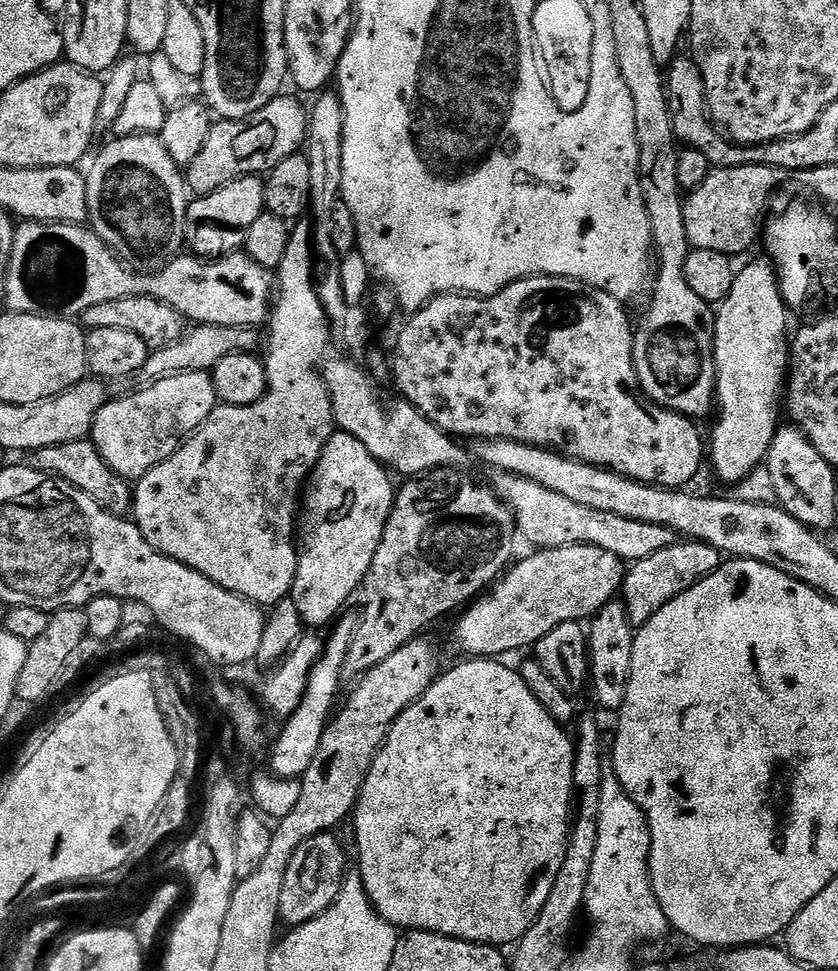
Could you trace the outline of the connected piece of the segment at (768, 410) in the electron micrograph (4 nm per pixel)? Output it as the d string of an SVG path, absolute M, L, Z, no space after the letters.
M764 258L737 271L734 286L730 286L730 294L719 304L715 313L716 395L714 400L718 405L718 412L720 408L720 417L712 428L712 440L710 436L710 464L716 467L717 474L728 484L736 484L739 480L746 479L759 464L761 467L767 461L770 442L774 442L774 434L781 423L782 385L790 371L788 315L790 309L780 293L776 269Z

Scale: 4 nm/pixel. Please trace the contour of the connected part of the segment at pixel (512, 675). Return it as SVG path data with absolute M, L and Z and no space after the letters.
M468 658L463 662L465 664L437 676L430 690L396 719L374 758L354 809L356 848L360 851L358 871L378 915L396 925L397 929L439 932L441 936L469 940L471 944L512 946L522 934L526 934L526 930L530 930L534 918L538 918L542 906L546 906L546 898L558 879L558 869L566 859L576 746L573 737L564 733L565 725L557 722L546 706L530 694L530 686L522 682L515 667L507 668L496 658Z

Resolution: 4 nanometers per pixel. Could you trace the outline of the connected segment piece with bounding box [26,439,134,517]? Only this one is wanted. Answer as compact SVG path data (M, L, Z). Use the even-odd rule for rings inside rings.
M91 439L78 442L66 442L62 446L46 446L42 450L34 450L26 460L27 467L38 470L47 476L57 476L60 480L70 482L78 490L82 490L98 506L102 506L111 516L127 517L134 508L134 488L129 481L122 479L117 472L110 470L93 446Z

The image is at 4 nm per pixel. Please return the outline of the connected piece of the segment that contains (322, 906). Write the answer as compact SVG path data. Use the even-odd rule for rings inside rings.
M323 832L314 838L306 838L298 850L294 850L294 858L290 858L290 866L286 866L286 882L282 882L282 898L280 899L280 919L288 926L305 924L321 916L338 898L340 888L344 885L344 848L335 840L332 832Z

